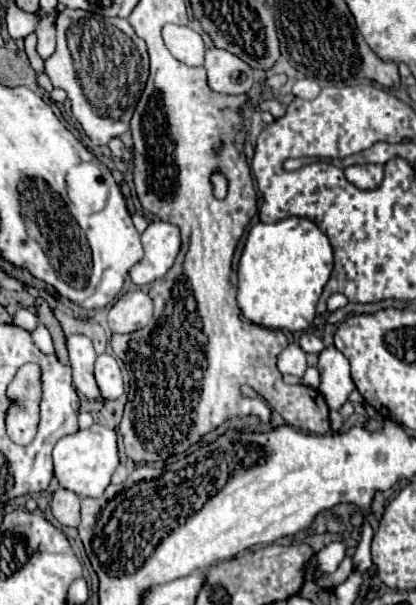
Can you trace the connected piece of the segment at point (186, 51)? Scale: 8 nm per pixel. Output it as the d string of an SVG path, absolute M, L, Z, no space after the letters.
M165 25L163 41L171 55L189 67L203 65L205 59L205 41L199 33L185 25Z

